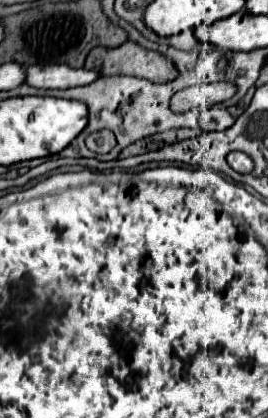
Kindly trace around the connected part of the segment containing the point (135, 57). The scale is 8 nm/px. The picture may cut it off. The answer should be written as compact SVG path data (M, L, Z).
M125 41L115 49L93 49L85 67L95 69L99 75L131 75L151 83L167 83L177 77L175 67L155 51L147 51L133 41Z

